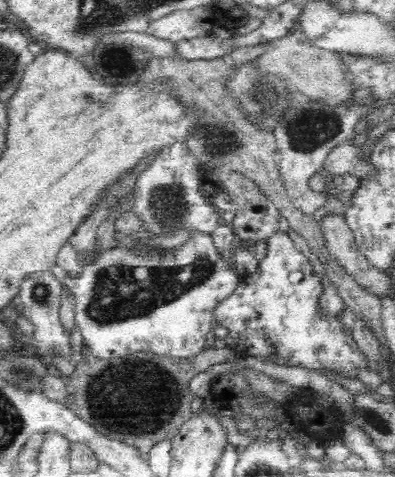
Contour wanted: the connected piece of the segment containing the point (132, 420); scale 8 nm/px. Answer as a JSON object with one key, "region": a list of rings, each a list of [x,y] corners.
{"region":[[[85,351],[89,362],[79,365],[72,373],[71,379],[67,381],[69,401],[59,401],[59,403],[71,408],[77,416],[89,422],[107,437],[137,446],[141,457],[146,460],[151,447],[155,447],[161,441],[171,441],[185,421],[194,416],[195,413],[191,412],[191,404],[195,402],[195,395],[189,389],[190,381],[197,373],[207,370],[209,365],[215,365],[213,355],[201,355],[201,357],[179,361],[168,356],[138,352],[132,354],[133,357],[127,356],[115,362],[105,362]]]}

